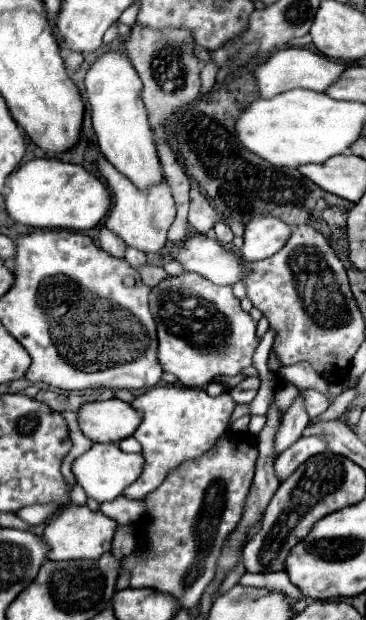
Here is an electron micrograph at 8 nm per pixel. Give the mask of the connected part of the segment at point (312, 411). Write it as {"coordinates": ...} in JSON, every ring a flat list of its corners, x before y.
{"coordinates":[[306,390,304,398,306,398,306,410,308,410,310,418,322,414,330,406,328,398,322,392,318,392,318,390]]}

